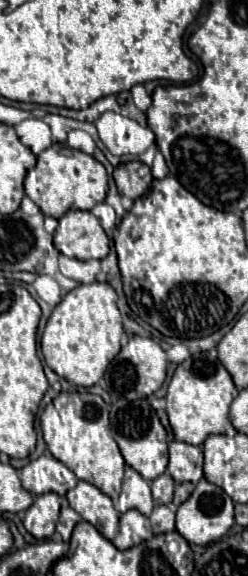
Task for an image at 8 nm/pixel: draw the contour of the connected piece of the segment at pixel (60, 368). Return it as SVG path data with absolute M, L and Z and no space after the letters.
M94 282L76 286L54 308L44 328L40 348L46 364L60 378L76 386L90 388L104 376L110 360L120 352L120 338L124 334L116 300L118 296L110 284Z

